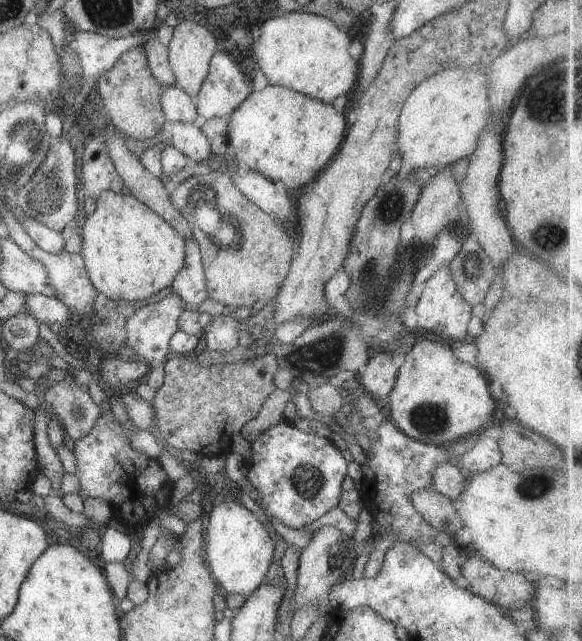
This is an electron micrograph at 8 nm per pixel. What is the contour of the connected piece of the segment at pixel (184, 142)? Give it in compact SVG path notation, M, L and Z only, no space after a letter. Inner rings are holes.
M175 122L170 144L185 155L190 163L207 163L213 154L210 141L194 123Z

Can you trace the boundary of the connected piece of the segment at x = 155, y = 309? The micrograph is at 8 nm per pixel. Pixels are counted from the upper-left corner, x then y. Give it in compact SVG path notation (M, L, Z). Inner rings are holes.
M176 293L136 310L127 324L127 345L136 352L135 359L145 361L150 369L164 367L171 355L170 339L179 331L178 319L185 310L185 302Z

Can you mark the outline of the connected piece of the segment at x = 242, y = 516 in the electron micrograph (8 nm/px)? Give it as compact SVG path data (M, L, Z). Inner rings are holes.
M238 500L213 506L206 528L205 562L213 579L228 592L249 597L266 582L266 572L274 556L274 540L260 520Z

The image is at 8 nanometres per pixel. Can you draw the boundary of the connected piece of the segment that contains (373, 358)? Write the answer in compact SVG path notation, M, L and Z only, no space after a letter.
M390 352L371 353L362 373L361 383L376 400L389 396L394 388L398 365L393 363L395 355Z

